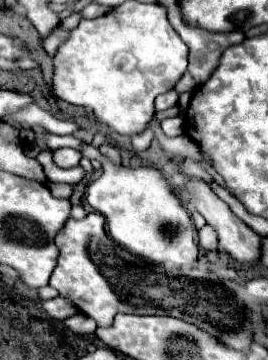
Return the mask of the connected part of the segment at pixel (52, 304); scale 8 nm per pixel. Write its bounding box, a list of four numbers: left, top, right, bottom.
[39,296,79,320]

